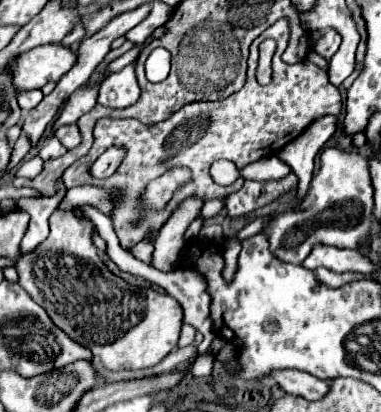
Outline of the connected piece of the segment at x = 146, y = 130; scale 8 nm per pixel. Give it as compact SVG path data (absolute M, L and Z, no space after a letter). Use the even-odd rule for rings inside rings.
M280 19L276 21L272 27L268 27L262 35L258 35L250 47L250 67L248 67L248 79L244 83L244 87L230 95L228 99L224 101L214 101L214 103L188 103L184 105L180 111L176 111L170 119L158 123L158 125L144 125L136 119L98 119L96 127L94 127L94 145L92 149L88 151L86 157L78 159L74 165L70 165L66 171L64 171L64 185L70 189L70 187L76 187L76 185L96 185L96 187L104 187L106 191L118 191L122 193L126 199L122 199L120 207L114 207L110 211L110 219L114 223L114 231L120 239L120 245L122 249L130 249L134 247L138 241L142 241L150 231L160 231L160 227L166 223L166 219L170 219L170 215L174 213L174 209L188 197L198 197L202 201L208 201L208 199L226 199L230 193L238 191L244 183L244 179L240 177L236 183L232 183L230 187L220 187L214 183L214 179L210 177L210 165L216 161L216 159L228 159L232 161L238 169L244 169L248 163L252 161L258 161L266 155L276 155L288 141L296 139L312 121L316 121L318 117L324 117L324 115L340 115L340 109L342 109L342 97L340 97L340 91L328 81L328 73L322 71L320 67L316 67L314 63L306 63L306 61L300 61L296 65L288 65L282 61L282 53L286 49L286 43L288 43L288 21L286 19ZM266 37L272 37L278 41L278 49L276 49L276 55L274 55L274 61L272 61L272 67L274 67L274 77L272 77L272 83L262 87L258 85L256 77L254 77L254 71L256 71L256 63L258 63L258 45L266 39ZM108 147L124 147L126 149L126 157L122 161L122 165L116 169L116 173L108 179L94 179L90 175L90 165L96 161L98 155L102 155ZM172 167L188 167L192 171L192 179L182 185L174 197L170 199L170 203L166 205L164 211L156 211L156 213L148 213L146 219L140 223L140 225L134 225L134 221L138 219L138 195L144 191L144 187L148 185L148 181L164 175L166 171L170 171Z

